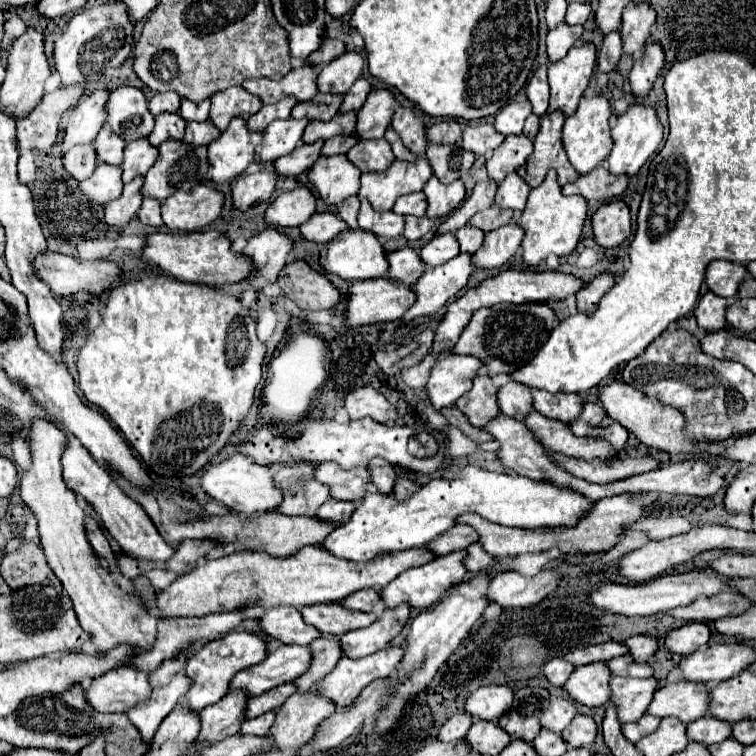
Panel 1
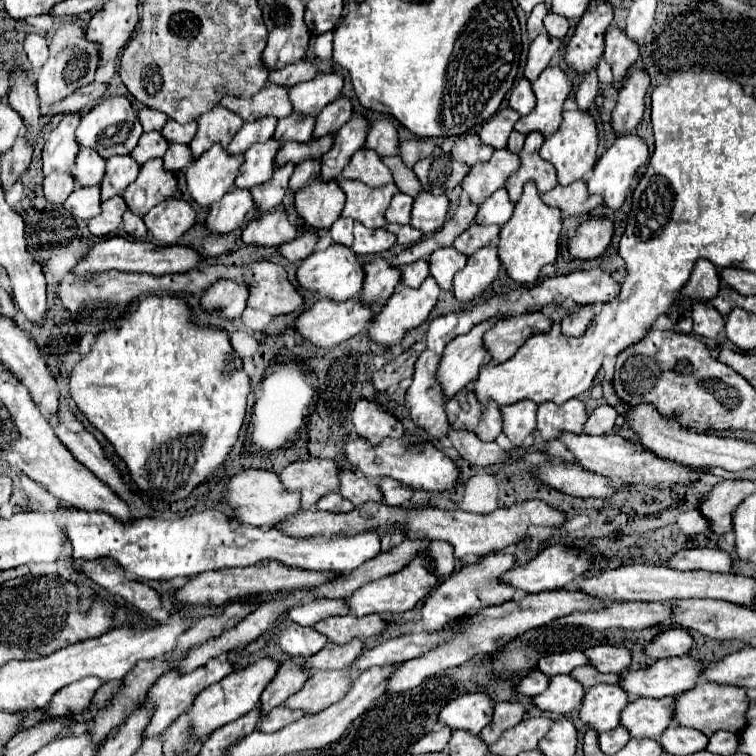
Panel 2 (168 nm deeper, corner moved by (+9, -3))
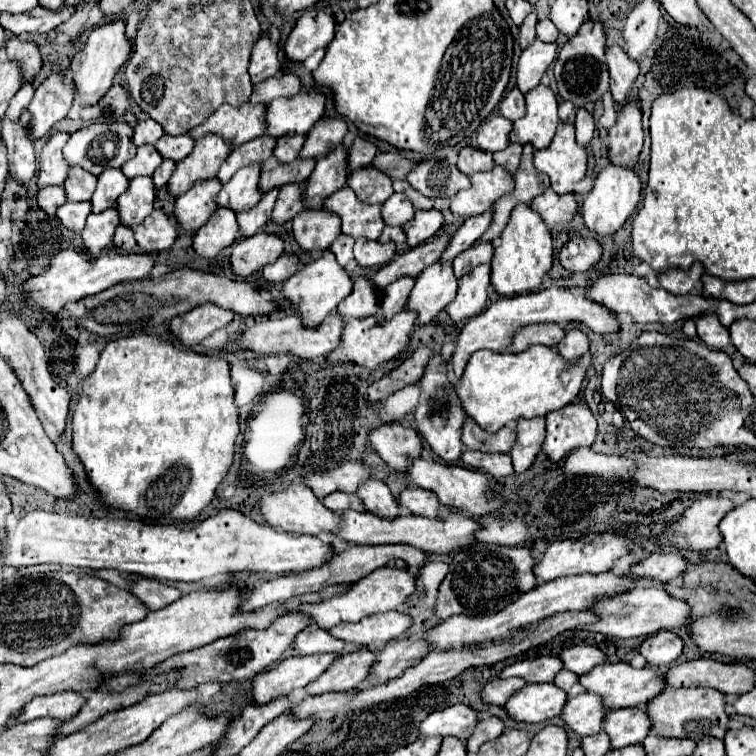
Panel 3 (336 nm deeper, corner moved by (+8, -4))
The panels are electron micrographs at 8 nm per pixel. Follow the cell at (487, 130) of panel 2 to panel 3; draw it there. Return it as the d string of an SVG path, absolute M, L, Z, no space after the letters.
M492 115L476 135L476 147L482 151L502 151L508 147L508 133L512 131L512 121L502 115Z

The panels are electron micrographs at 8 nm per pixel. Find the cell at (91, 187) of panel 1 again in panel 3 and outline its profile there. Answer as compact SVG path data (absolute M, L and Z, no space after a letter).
M66 201L62 207L58 207L56 217L64 223L64 227L80 233L86 225L86 217L92 213L90 201Z

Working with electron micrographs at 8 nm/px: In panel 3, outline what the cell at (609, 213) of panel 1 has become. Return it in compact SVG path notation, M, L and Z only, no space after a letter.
M574 233L560 251L560 263L570 271L586 271L602 257L602 245L592 237Z

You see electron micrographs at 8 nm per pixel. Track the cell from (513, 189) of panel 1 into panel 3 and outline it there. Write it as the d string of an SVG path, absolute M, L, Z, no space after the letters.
M488 209L488 211L484 211L484 213L476 215L476 217L468 217L466 221L462 221L462 225L452 235L452 241L450 241L448 249L446 249L446 253L442 253L440 261L452 261L458 253L472 247L484 235L484 231L490 227L492 217L494 217L494 211Z

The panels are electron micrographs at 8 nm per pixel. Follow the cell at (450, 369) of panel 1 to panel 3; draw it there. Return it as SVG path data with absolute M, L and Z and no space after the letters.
M554 285L550 289L542 289L542 291L536 291L536 293L502 297L496 303L492 303L486 311L472 317L462 327L458 341L456 341L454 355L452 355L452 365L454 365L456 377L458 379L462 377L466 363L468 363L472 353L476 353L480 349L490 349L494 353L502 353L510 345L510 335L514 335L514 329L518 329L522 325L532 325L532 323L558 323L558 325L584 323L594 333L614 333L614 331L618 331L618 321L614 319L614 315L606 307L602 307L600 303L590 303L590 299L586 299L582 293L566 289L566 287Z

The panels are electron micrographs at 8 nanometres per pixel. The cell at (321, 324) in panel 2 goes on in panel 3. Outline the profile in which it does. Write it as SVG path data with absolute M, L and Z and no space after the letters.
M336 311L330 313L318 327L306 327L298 313L290 313L280 319L264 321L264 323L256 323L256 325L248 327L246 331L242 331L238 335L238 345L244 349L252 349L260 355L290 351L290 353L298 355L300 359L316 359L316 357L328 355L330 351L334 351L338 347L338 343L342 341L342 329L344 329L344 319Z

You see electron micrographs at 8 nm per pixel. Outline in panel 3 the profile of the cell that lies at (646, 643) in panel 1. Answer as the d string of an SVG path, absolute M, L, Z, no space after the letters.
M574 645L570 649L564 649L560 657L566 669L576 675L590 673L596 665L602 665L604 661L608 661L608 657L598 647L588 647L588 645Z

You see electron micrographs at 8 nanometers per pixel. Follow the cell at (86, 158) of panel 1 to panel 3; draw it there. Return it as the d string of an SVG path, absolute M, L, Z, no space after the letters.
M50 185L50 187L44 187L44 189L38 191L38 205L40 205L48 215L54 215L56 209L58 209L60 205L64 205L64 203L66 203L66 191L64 191L64 187L54 187L54 185Z

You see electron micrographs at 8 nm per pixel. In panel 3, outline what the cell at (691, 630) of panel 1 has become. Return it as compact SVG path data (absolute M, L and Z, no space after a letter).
M658 631L656 635L646 637L640 645L640 653L654 667L674 663L682 655L682 649L684 641L674 631Z

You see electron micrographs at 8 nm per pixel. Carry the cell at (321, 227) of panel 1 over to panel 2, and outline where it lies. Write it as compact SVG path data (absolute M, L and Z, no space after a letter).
M309 230L309 232L305 232L305 234L297 236L295 240L287 242L287 244L281 244L281 246L277 248L277 252L279 252L279 256L283 256L285 260L297 264L297 262L305 260L305 258L313 252L315 244L317 244L317 234Z

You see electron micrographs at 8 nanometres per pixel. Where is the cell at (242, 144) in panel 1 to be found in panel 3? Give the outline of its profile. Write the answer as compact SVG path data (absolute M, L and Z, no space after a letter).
M210 177L206 181L196 181L186 193L182 193L176 199L176 219L182 229L186 231L196 231L200 229L208 217L214 213L216 205L216 195L220 193L222 183L218 177Z

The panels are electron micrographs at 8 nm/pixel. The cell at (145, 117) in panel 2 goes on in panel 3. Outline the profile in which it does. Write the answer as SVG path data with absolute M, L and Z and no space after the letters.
M146 119L146 121L140 121L136 127L134 127L134 143L140 147L140 145L146 145L146 143L156 143L160 137L164 135L164 129L162 125L158 125L156 121L152 119Z

